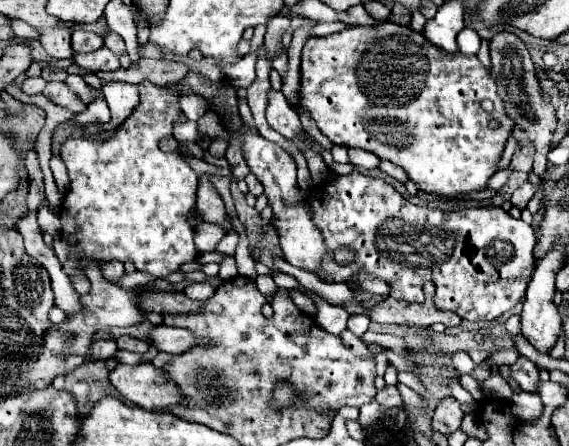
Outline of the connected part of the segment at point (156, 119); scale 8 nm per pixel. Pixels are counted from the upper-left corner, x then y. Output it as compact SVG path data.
M141 81L139 85L141 103L133 111L129 119L125 119L115 133L107 141L91 141L91 139L69 139L63 145L61 159L67 165L71 185L63 199L61 207L61 235L69 243L71 259L63 265L67 275L83 275L81 269L81 255L89 255L93 261L111 261L119 259L133 259L135 269L151 273L155 277L165 277L179 269L181 263L195 261L197 249L193 243L193 227L189 225L187 217L189 211L195 207L195 191L197 191L197 175L187 165L187 161L179 153L163 153L159 151L159 141L173 133L175 121L185 121L177 99L179 93L165 87L153 87L149 81Z

